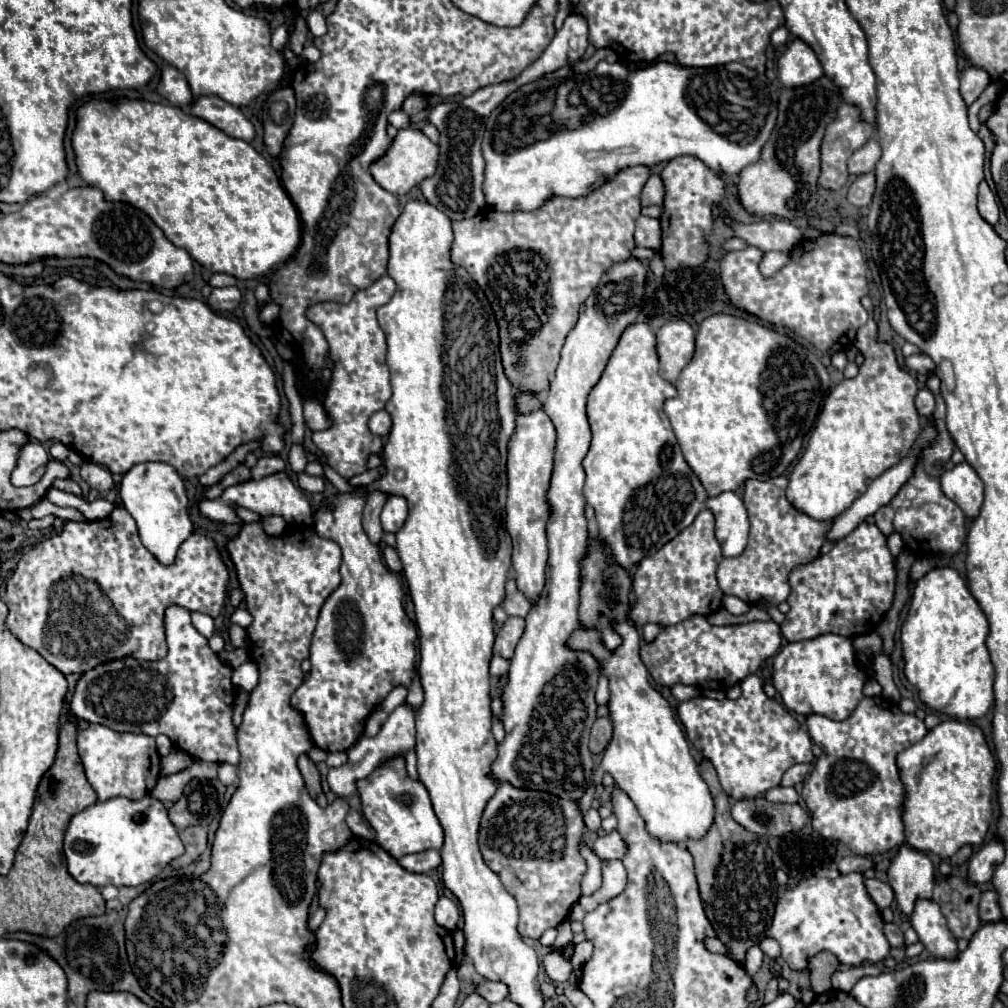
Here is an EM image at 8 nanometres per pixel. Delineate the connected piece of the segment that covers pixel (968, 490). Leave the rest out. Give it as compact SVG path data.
M960 463L954 469L946 471L940 483L944 495L952 499L970 521L974 521L982 505L982 481L974 473L974 469L968 463Z

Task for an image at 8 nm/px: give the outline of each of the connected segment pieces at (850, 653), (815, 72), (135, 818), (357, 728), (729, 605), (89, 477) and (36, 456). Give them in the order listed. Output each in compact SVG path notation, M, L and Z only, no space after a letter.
M824 633L808 641L788 643L774 657L772 683L786 709L800 715L820 713L838 721L848 717L848 713L852 713L864 697L862 687L866 681L868 673L856 661L852 639L836 633Z
M794 39L778 59L778 77L782 85L808 85L808 81L816 81L822 75L824 69L818 55L800 39Z
M150 795L136 801L114 797L94 803L72 817L64 835L68 873L78 883L90 883L96 887L104 887L110 879L116 887L142 885L182 853L184 845L168 819L168 811Z
M358 489L356 495L340 493L336 497L330 497L330 501L334 503L334 511L328 511L324 505L316 511L316 521L314 521L316 535L336 541L342 549L344 555L340 565L342 583L322 605L310 645L312 671L308 679L292 695L292 707L302 715L312 743L332 753L348 751L360 739L360 735L364 733L366 719L386 699L386 695L394 687L410 689L412 679L416 677L418 631L416 625L404 613L404 605L402 605L404 591L400 577L384 565L380 547L374 545L362 529L364 497L366 493L362 489Z
M724 595L724 597L722 597L722 607L724 607L728 613L732 613L732 615L742 615L742 613L746 613L746 611L750 609L748 603L744 603L742 599L732 597L732 595Z
M82 463L80 467L80 475L86 479L86 483L96 489L96 491L108 491L114 481L112 481L112 473L96 463Z
M40 443L24 445L24 449L20 449L18 465L12 473L14 487L36 485L42 479L42 475L46 473L48 459L50 459L50 455L46 453L46 449Z

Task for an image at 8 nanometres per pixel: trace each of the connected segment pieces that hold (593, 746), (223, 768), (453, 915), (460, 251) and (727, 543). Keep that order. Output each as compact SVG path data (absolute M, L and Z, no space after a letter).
M608 717L596 719L594 727L590 731L590 751L592 753L602 753L608 745L610 737L612 737L612 725L610 725Z
M220 763L218 765L218 777L224 785L234 785L238 779L238 767L230 763Z
M440 897L438 905L436 905L436 911L434 911L434 919L440 927L448 929L448 931L454 931L456 929L456 923L458 923L458 907L454 901L450 901L448 897Z
M628 167L588 197L552 197L530 213L496 213L484 209L476 217L452 223L454 243L450 249L450 259L454 265L468 271L494 309L500 329L502 365L514 387L514 409L518 415L530 415L542 409L550 375L558 365L566 335L578 321L580 305L596 289L602 273L614 263L626 261L636 247L634 221L640 215L640 191L648 177L648 167Z
M720 493L706 499L706 509L716 519L716 539L720 541L724 557L736 557L748 543L750 521L742 499L734 493Z

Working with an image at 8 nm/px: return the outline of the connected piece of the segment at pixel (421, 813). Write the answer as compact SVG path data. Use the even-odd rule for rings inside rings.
M392 759L372 771L366 779L358 781L358 791L362 799L362 811L372 829L376 831L376 841L394 859L408 855L408 849L440 849L444 843L442 827L432 811L428 791L420 781L410 781L406 775L404 759Z

